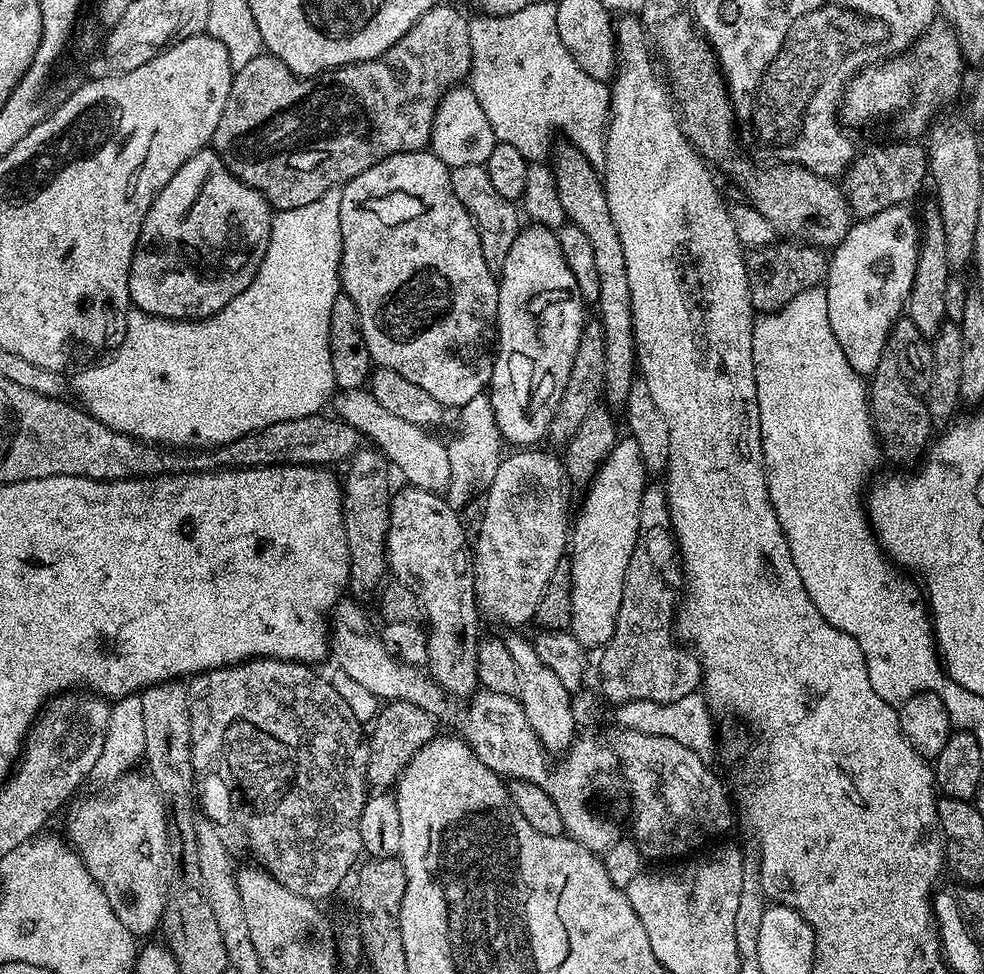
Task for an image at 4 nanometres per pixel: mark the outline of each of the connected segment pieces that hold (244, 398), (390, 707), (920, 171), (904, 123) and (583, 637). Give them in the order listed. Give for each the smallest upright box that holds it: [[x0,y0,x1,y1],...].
[[70,188,342,450],[366,700,438,790],[842,142,929,220],[838,22,966,138],[572,438,646,650]]

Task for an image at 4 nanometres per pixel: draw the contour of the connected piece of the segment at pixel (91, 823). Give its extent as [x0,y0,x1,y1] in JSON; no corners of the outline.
[64,770,168,938]

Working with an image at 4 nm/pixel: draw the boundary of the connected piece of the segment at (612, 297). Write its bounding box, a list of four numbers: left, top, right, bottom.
[554,142,638,405]

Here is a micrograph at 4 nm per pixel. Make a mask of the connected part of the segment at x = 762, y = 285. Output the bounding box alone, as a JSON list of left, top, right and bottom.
[746,242,829,314]

